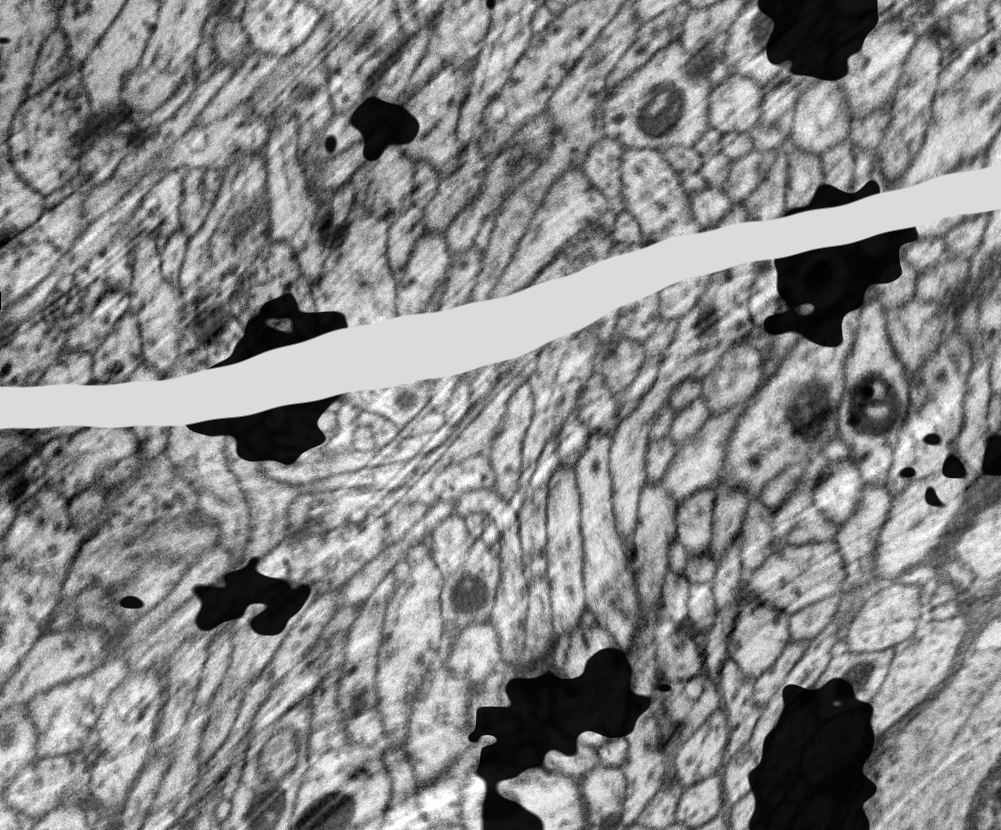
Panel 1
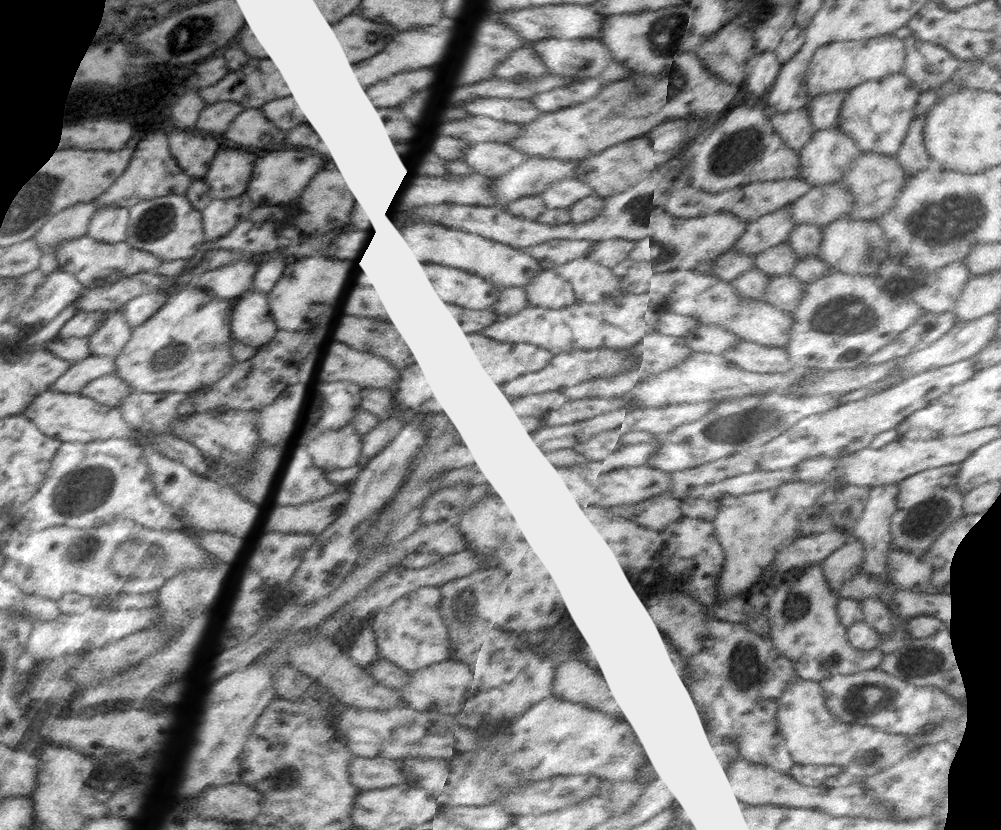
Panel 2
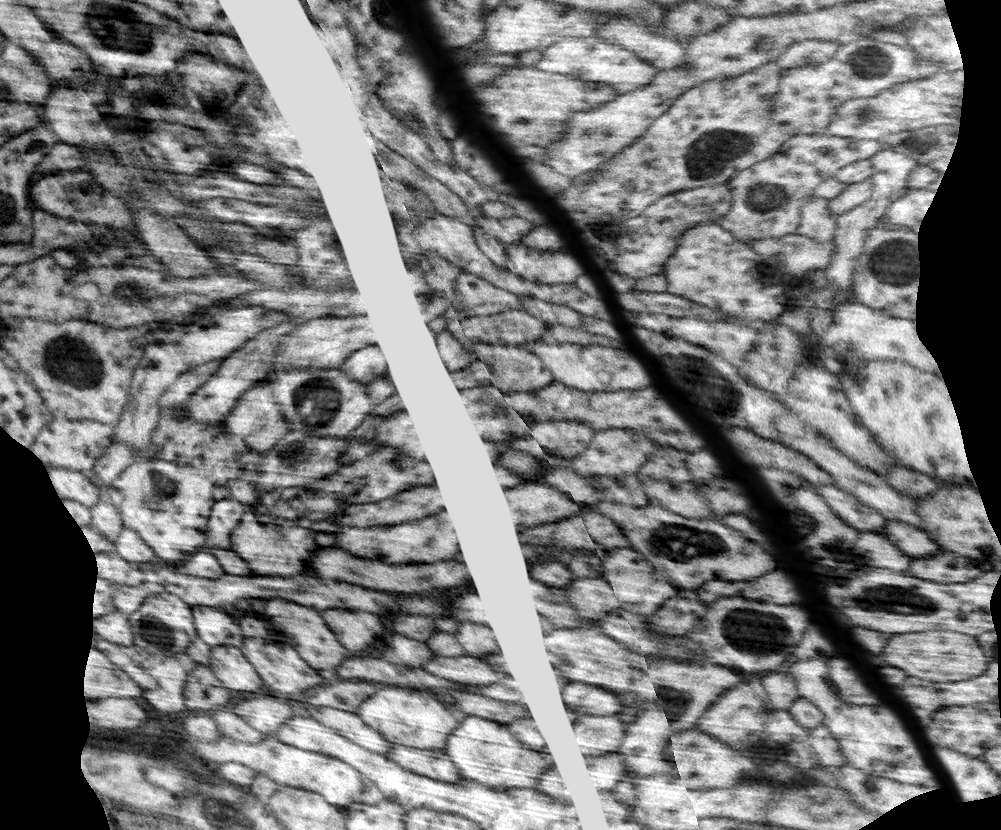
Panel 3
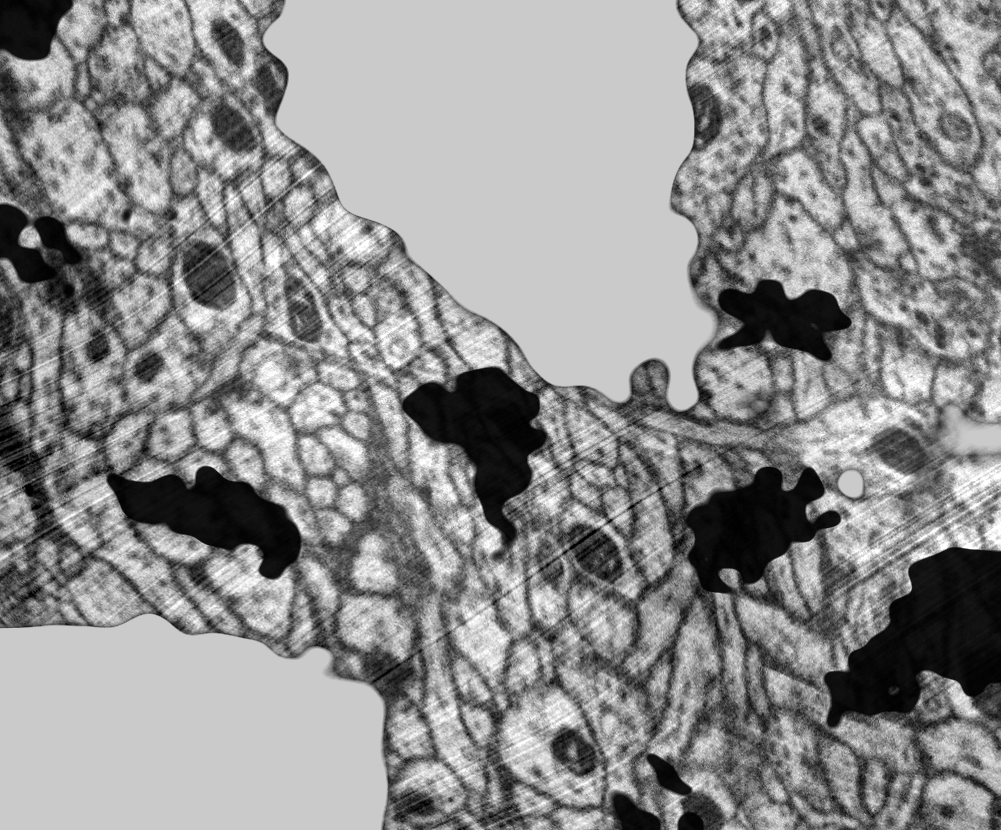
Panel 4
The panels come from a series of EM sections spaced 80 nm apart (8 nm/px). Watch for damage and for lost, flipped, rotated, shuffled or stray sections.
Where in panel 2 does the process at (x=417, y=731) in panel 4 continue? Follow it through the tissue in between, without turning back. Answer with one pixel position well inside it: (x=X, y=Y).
(x=219, y=215)

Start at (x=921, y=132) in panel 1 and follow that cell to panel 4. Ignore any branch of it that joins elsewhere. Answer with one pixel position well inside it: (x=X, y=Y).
(x=142, y=166)

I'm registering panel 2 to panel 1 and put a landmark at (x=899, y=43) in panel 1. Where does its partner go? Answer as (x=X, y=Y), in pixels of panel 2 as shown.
(x=897, y=83)

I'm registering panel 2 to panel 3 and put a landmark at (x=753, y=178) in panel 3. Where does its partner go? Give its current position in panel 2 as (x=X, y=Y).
(x=784, y=632)

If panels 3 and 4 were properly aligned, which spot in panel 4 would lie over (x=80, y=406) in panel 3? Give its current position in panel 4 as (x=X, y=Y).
(x=668, y=820)

